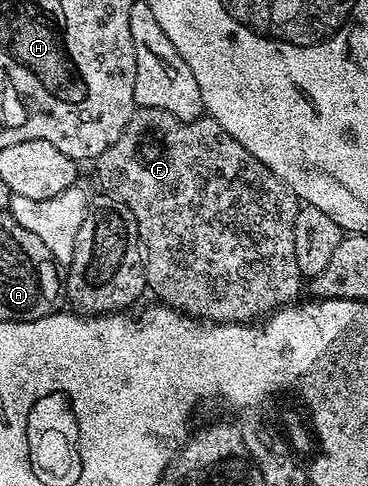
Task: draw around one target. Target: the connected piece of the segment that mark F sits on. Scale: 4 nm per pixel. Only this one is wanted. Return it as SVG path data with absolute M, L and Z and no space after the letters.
M138 108L132 114L128 126L100 154L96 161L98 167L98 180L102 183L101 191L113 200L124 202L128 210L132 210L132 218L138 227L138 238L144 253L146 266L146 286L152 293L155 292L157 299L165 304L167 308L175 308L178 312L185 312L187 316L195 317L203 322L215 324L236 324L239 322L250 322L255 318L265 318L271 312L277 312L288 304L293 304L299 299L298 291L303 291L304 277L300 266L296 266L296 246L294 245L294 223L296 214L300 207L298 195L286 185L264 162L260 162L220 122L216 122L209 114L203 114L196 120L181 120L168 110L156 110L155 108Z

